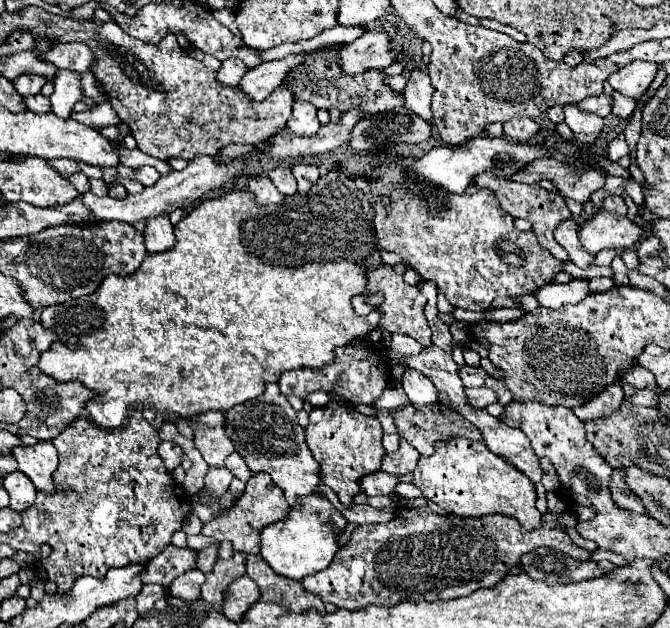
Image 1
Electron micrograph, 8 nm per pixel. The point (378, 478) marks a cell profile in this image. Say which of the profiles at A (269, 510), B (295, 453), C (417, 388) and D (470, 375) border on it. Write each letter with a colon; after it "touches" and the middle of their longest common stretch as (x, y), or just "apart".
A: apart
B: apart
C: apart
D: apart

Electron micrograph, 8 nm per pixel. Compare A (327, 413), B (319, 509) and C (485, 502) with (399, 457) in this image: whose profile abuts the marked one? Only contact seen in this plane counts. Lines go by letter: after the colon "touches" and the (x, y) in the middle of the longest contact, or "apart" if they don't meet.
A: touches (382, 460)
B: apart
C: touches (417, 464)

